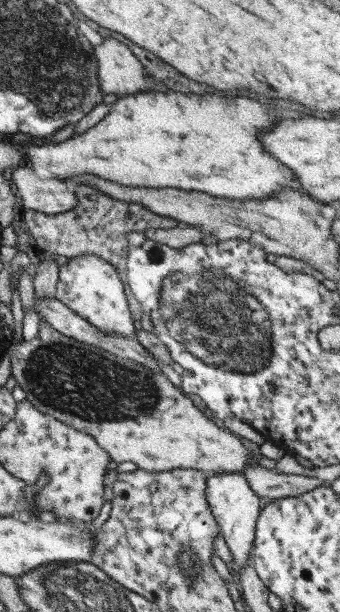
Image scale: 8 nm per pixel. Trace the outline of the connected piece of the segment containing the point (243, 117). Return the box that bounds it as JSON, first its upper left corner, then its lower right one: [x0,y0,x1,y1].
[22,89,299,199]

